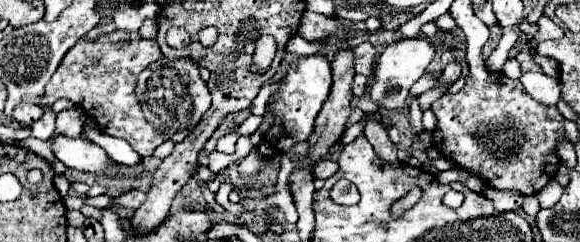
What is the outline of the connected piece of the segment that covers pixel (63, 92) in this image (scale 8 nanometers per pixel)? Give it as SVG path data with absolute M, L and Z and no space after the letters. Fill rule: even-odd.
M115 30L101 36L99 40L81 40L67 52L53 78L47 82L43 106L51 106L57 98L67 98L75 106L83 108L85 114L97 122L99 130L109 136L127 140L131 148L143 158L153 156L155 148L161 146L167 136L163 136L151 122L145 120L141 104L135 96L135 86L143 68L161 58L163 54L159 44L155 40L141 38L139 32ZM119 42L127 44L119 46Z

